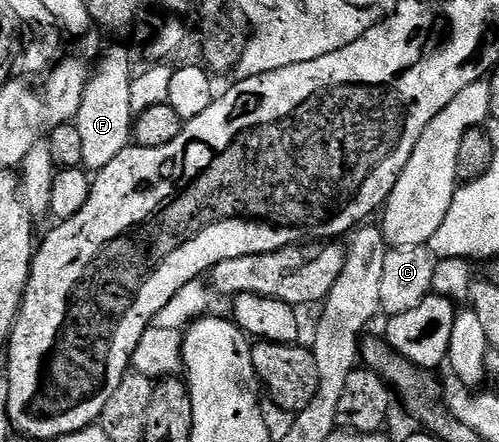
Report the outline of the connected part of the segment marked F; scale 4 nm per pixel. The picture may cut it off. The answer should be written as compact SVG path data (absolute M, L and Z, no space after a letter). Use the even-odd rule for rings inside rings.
M110 48L102 60L102 73L95 75L86 86L82 95L82 105L76 117L80 138L84 141L83 165L87 169L97 170L108 166L120 150L131 147L132 121L135 114L132 110L130 83L130 56L122 48Z

